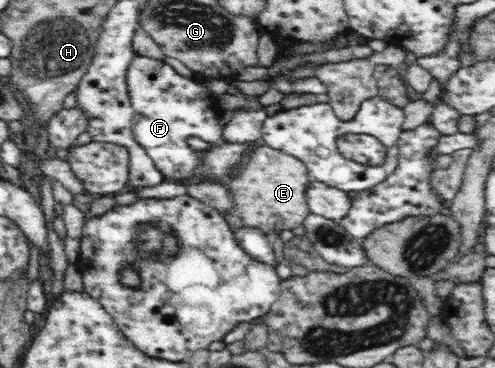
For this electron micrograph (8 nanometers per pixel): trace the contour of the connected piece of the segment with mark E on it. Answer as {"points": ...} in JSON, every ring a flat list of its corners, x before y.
{"points":[[258,146,252,150,250,160,236,170,236,178,228,182,228,190,234,200,231,214,242,218,246,227,257,228,265,233,280,233,303,224,310,213,306,190,311,180,307,166,295,156,284,151]]}

